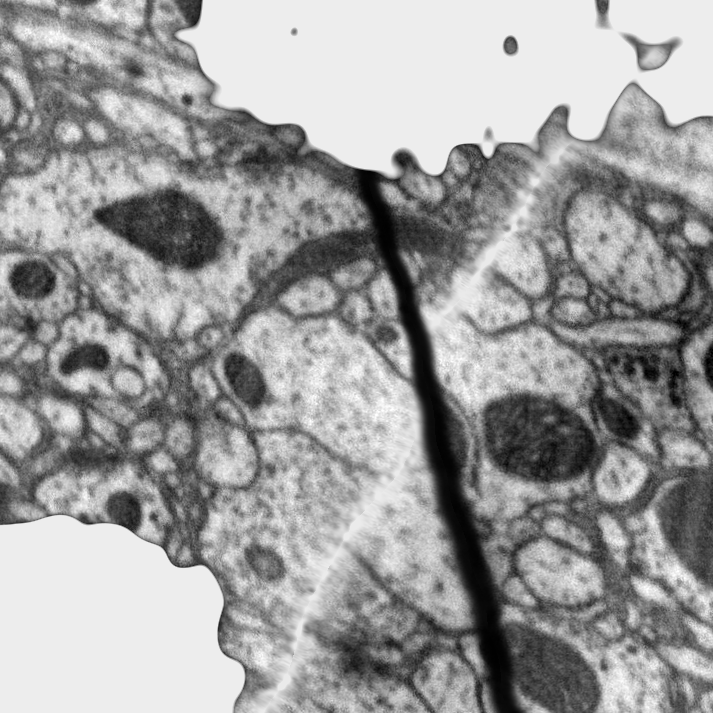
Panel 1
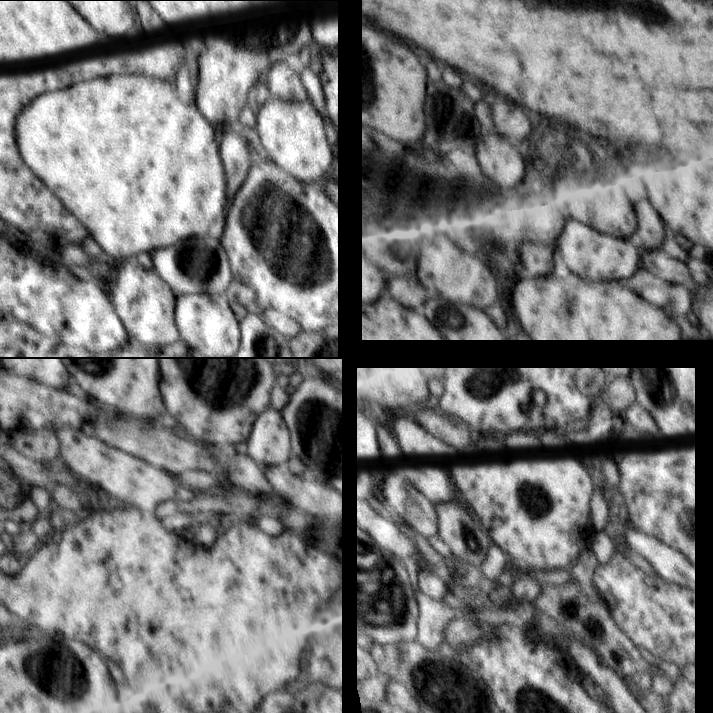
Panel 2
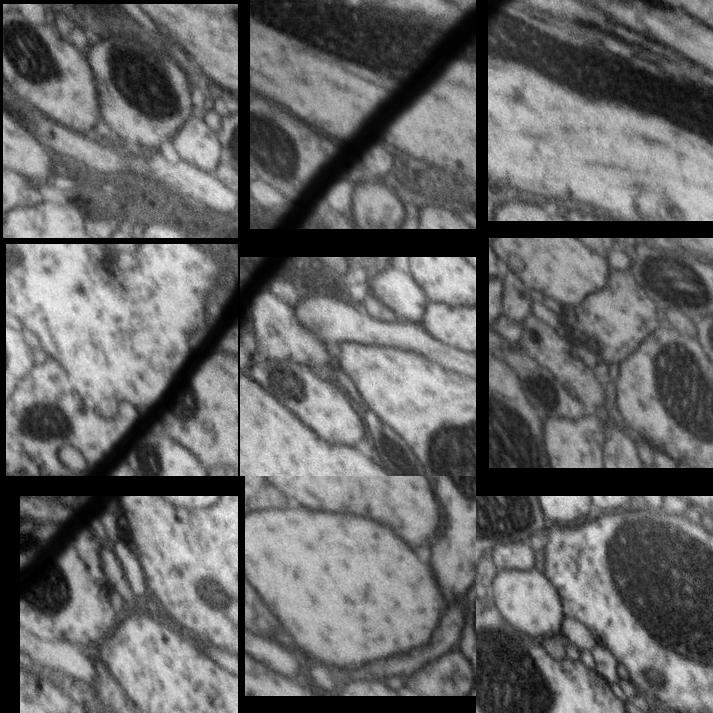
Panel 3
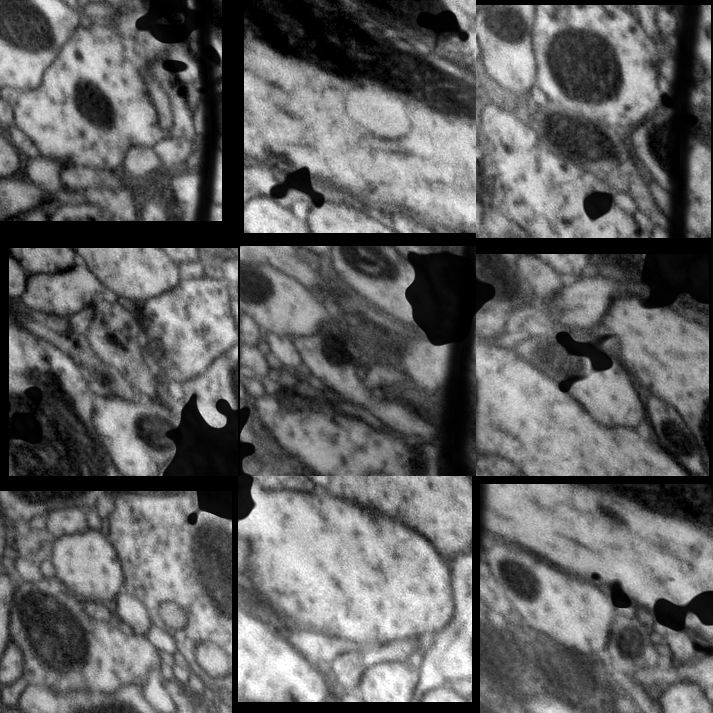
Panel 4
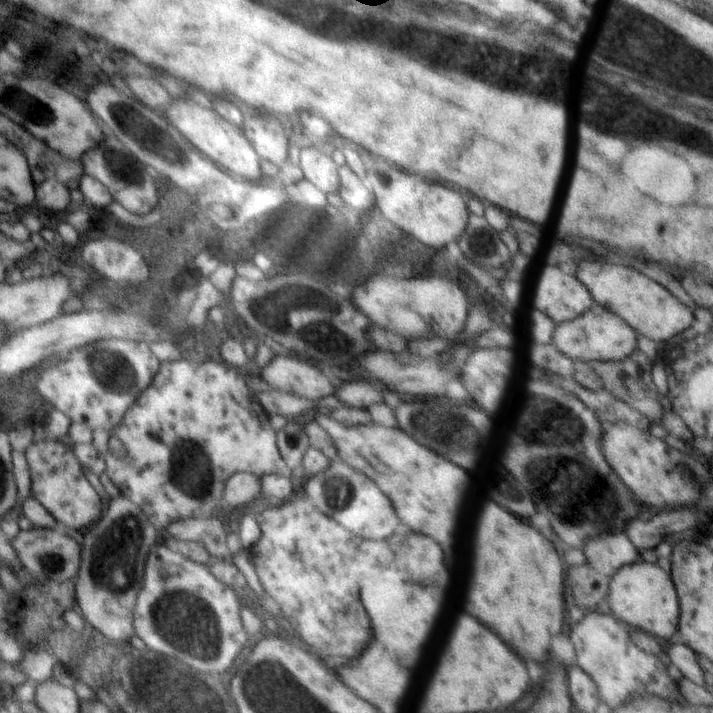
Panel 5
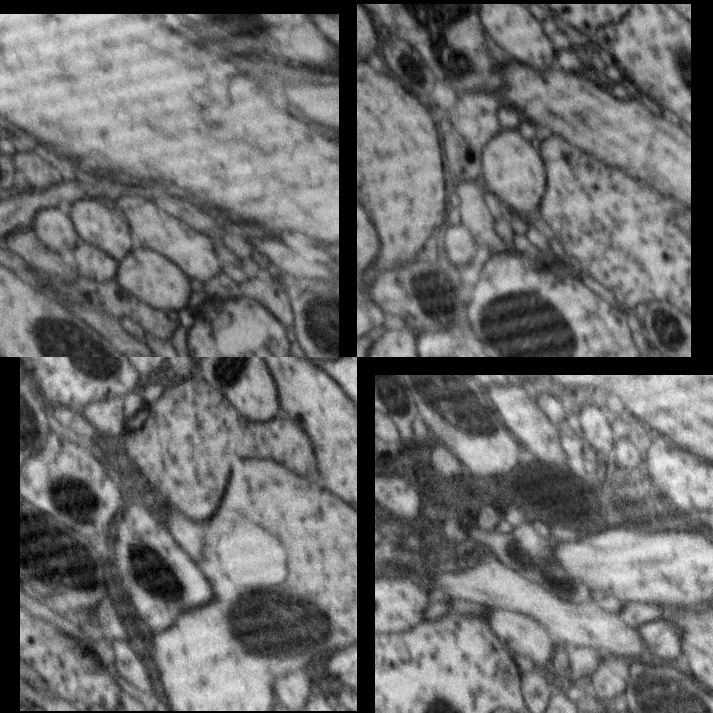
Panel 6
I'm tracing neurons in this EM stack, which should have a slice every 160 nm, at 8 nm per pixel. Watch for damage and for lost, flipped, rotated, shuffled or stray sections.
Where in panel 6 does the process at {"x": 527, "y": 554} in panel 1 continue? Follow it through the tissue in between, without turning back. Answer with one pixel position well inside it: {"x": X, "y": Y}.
{"x": 512, "y": 168}

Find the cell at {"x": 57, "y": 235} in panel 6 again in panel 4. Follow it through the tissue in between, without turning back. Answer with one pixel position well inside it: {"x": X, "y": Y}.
{"x": 688, "y": 712}

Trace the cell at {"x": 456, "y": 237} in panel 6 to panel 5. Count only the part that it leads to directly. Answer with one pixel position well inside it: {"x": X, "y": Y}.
{"x": 586, "y": 700}

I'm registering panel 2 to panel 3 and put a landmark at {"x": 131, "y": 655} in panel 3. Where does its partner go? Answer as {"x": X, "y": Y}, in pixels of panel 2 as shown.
{"x": 610, "y": 581}

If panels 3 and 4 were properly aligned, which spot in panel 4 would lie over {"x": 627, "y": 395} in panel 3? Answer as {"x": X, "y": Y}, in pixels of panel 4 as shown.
{"x": 202, "y": 399}

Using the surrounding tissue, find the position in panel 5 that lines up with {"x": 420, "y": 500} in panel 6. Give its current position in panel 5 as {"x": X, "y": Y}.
{"x": 151, "y": 260}

